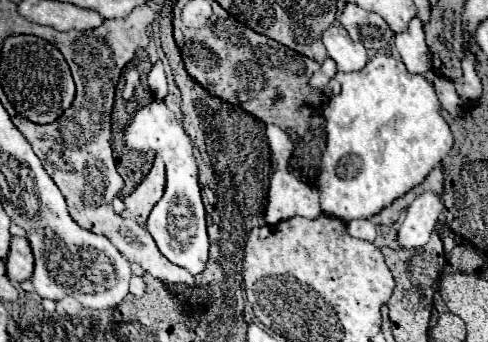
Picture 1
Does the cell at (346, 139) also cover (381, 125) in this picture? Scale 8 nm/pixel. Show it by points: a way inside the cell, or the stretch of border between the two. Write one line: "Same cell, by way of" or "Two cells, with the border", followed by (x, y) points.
Same cell, by way of (362, 128)

